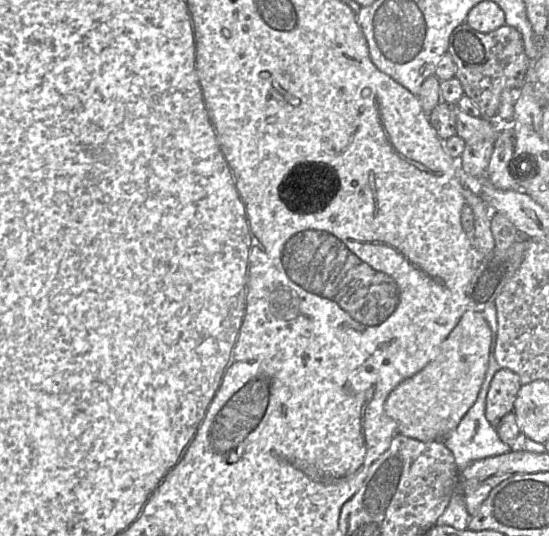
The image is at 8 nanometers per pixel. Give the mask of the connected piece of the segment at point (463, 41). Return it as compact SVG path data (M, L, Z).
M462 23L451 33L447 53L455 64L455 77L460 81L464 95L468 96L477 106L480 116L489 120L496 120L502 91L505 89L518 90L525 77L529 75L533 63L525 53L519 31L505 24L492 32L481 33L467 23Z

